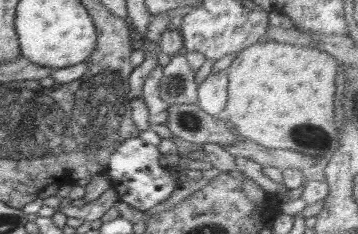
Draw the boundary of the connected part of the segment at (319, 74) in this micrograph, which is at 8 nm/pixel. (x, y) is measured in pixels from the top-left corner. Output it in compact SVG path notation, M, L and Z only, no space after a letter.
M269 41L255 43L239 52L226 71L228 74L228 101L224 117L236 134L254 141L268 149L289 149L313 158L330 157L335 154L341 142L335 129L335 77L338 62L323 49L311 49L301 45L289 45Z

